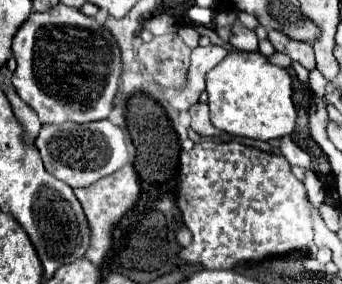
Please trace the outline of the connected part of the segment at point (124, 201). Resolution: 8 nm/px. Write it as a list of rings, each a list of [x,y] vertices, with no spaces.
[[[126,164],[118,172],[100,178],[98,182],[90,184],[88,188],[76,188],[74,194],[82,204],[82,210],[86,214],[86,220],[88,220],[88,226],[92,232],[92,240],[90,240],[90,248],[86,252],[86,258],[100,268],[106,254],[112,248],[112,232],[114,232],[116,224],[130,212],[130,208],[134,208],[134,204],[140,198],[140,178],[138,178],[134,166]]]

